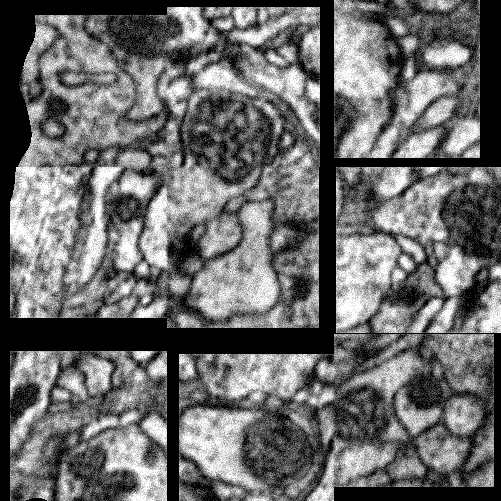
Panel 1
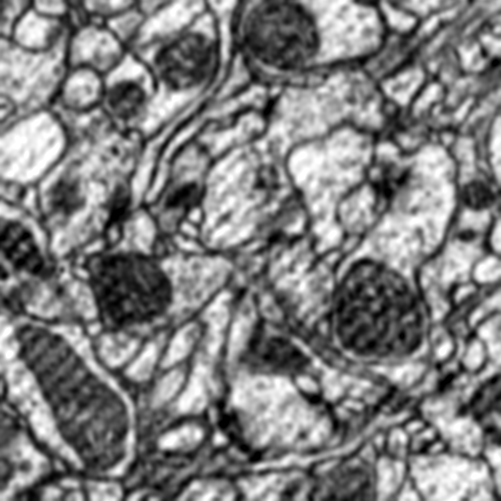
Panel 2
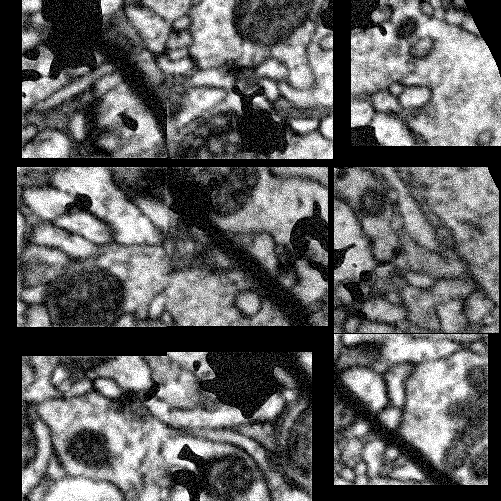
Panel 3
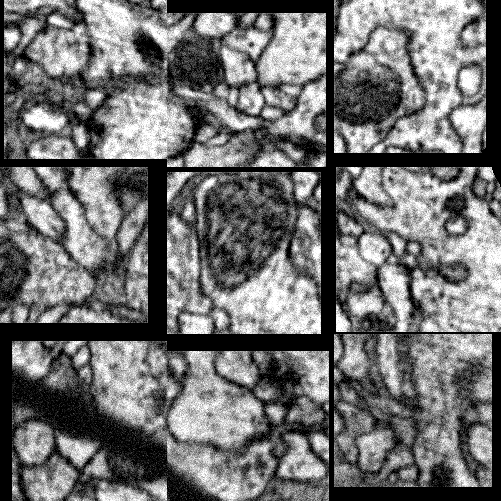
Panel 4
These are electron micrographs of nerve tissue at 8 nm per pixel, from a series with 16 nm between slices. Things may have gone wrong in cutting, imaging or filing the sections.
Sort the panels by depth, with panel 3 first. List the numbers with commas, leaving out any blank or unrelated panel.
3, 2, 1, 4

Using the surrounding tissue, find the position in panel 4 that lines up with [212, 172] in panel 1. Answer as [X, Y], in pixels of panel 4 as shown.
[250, 278]

